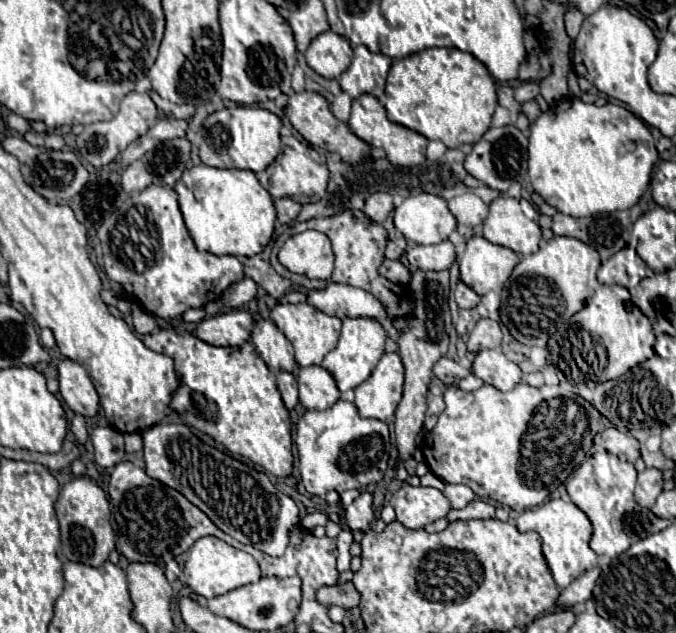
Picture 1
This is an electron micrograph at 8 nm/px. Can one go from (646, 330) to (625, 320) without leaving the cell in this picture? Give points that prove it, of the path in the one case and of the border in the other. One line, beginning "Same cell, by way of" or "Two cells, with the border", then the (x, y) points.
Same cell, by way of (630, 337)

